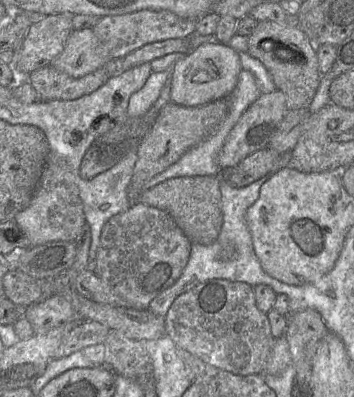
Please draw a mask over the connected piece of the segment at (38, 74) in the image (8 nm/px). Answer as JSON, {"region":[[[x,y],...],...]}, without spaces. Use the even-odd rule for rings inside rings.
{"region":[[[48,65],[23,77],[35,90],[39,101],[74,100],[101,87],[108,79],[102,67],[80,78],[73,78]]]}

